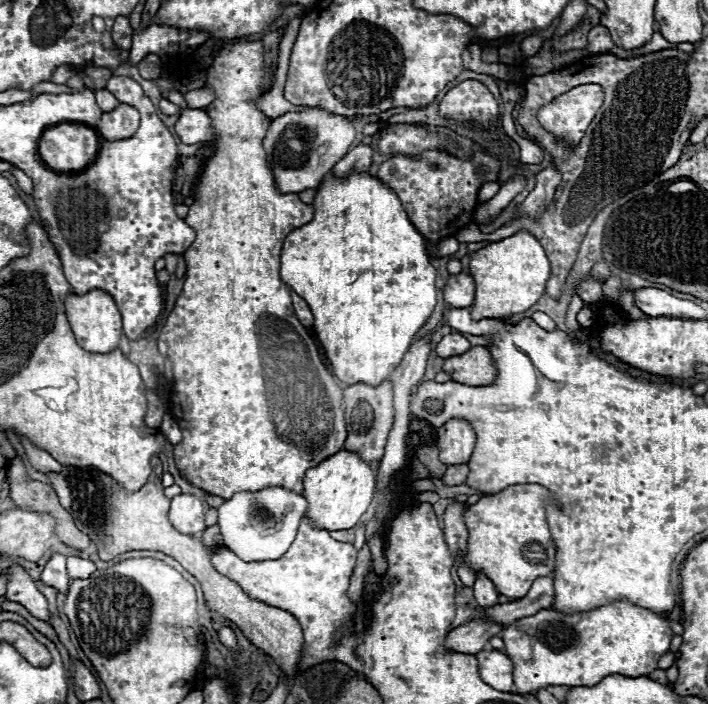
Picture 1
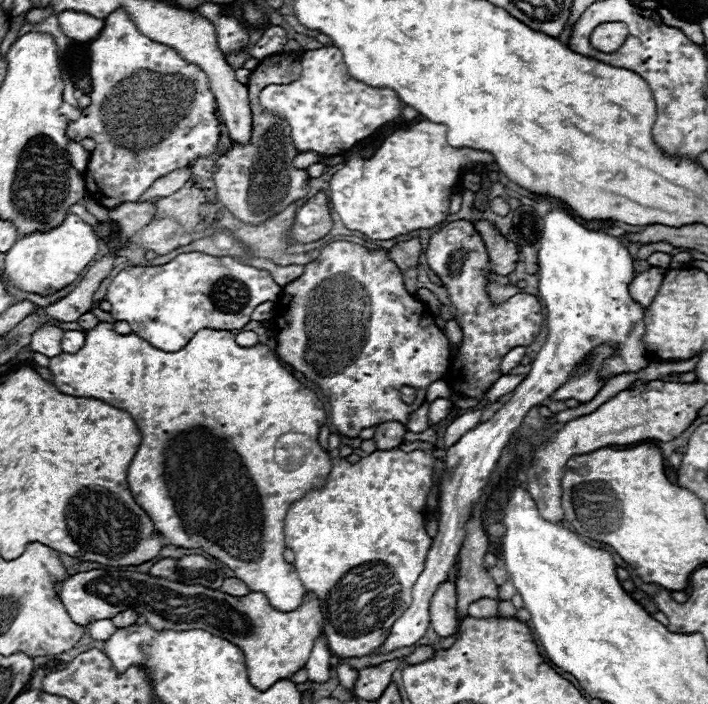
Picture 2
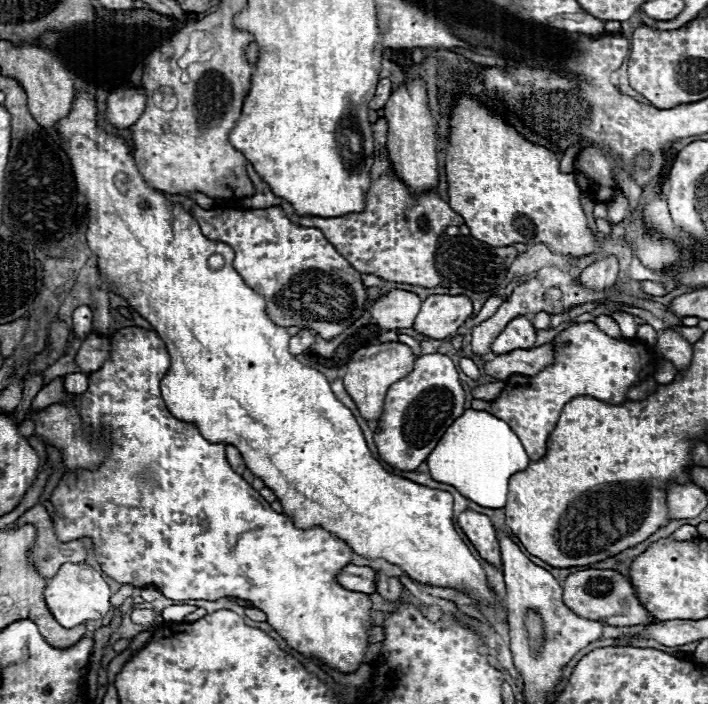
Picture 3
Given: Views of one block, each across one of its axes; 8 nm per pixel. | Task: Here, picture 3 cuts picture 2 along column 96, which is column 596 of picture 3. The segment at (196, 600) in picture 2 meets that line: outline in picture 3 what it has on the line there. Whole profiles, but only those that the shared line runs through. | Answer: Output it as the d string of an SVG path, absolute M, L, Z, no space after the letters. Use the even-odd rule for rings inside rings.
M582 570L564 580L564 604L568 604L578 616L588 620L600 620L608 626L636 626L646 618L646 610L634 594L626 576L616 570Z

